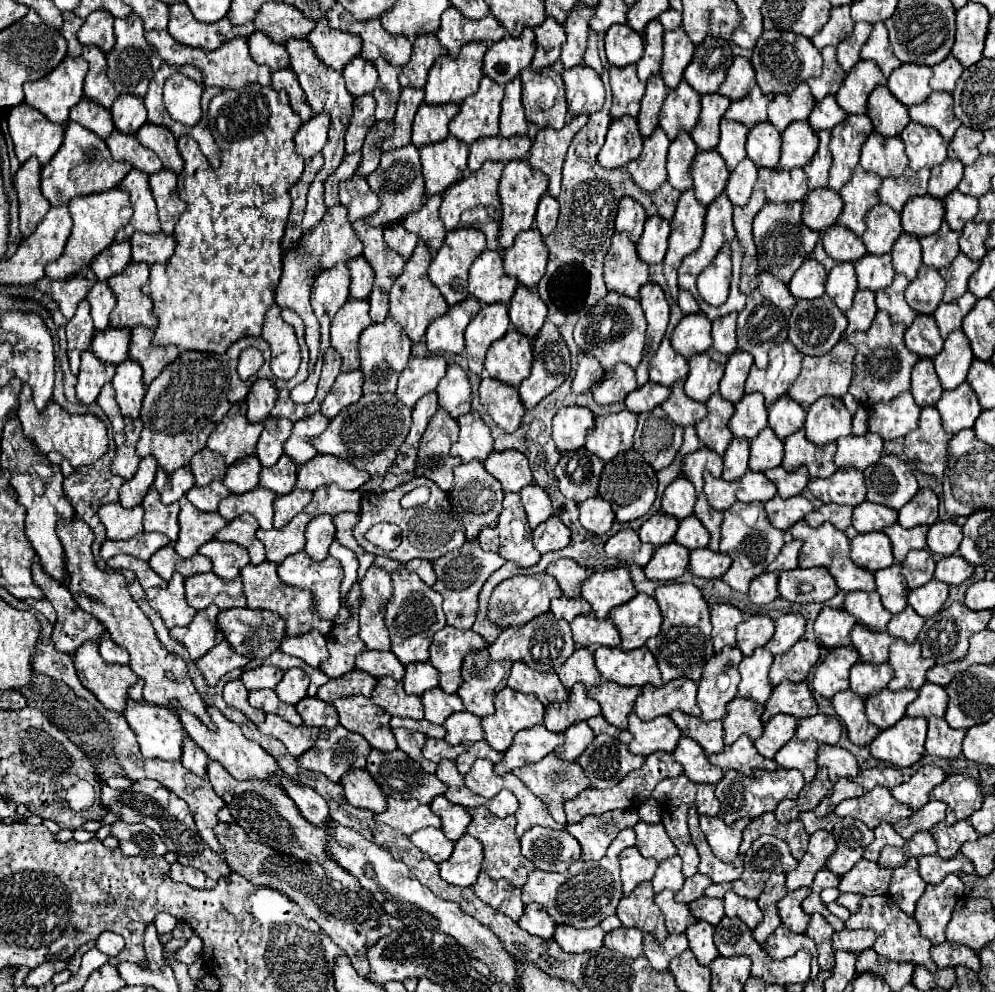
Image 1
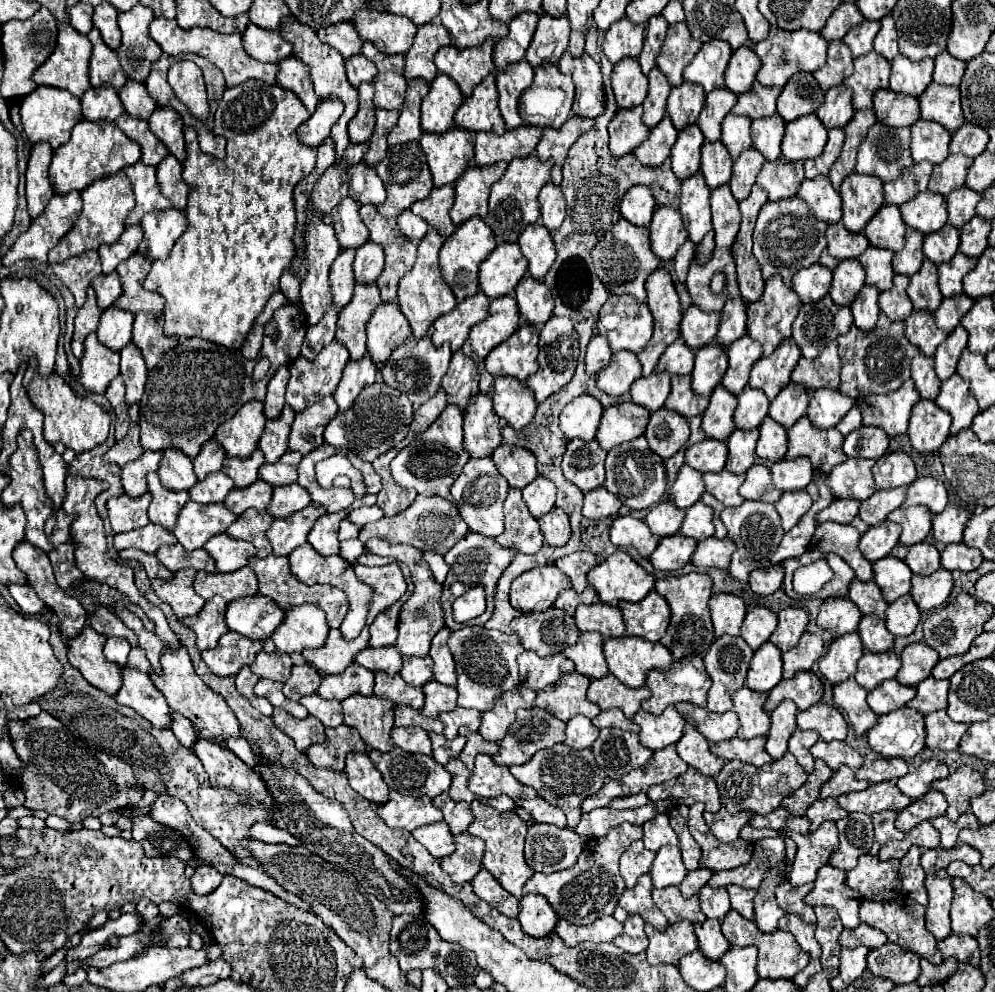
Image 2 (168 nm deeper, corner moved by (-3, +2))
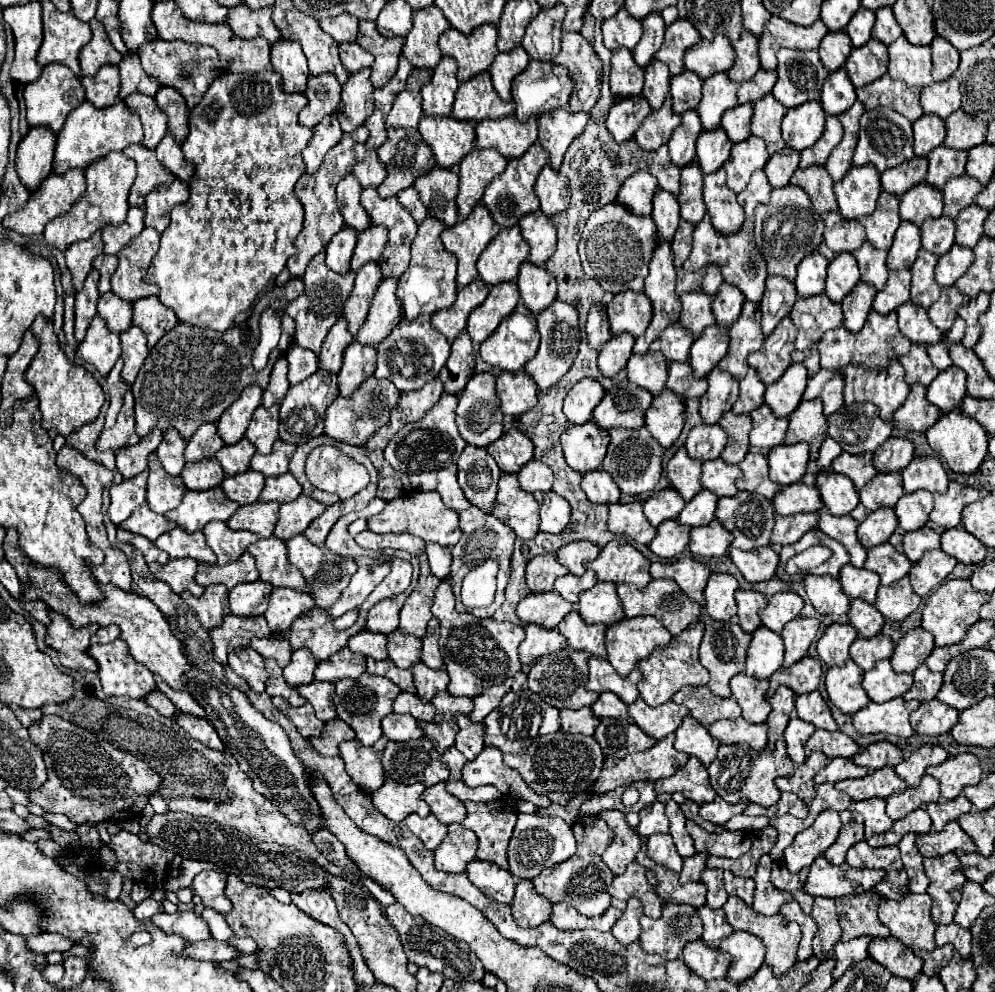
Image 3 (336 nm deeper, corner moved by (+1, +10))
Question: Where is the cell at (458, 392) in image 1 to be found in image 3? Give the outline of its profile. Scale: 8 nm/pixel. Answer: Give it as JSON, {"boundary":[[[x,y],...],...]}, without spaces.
{"boundary":[[[466,332],[452,342],[452,354],[448,364],[440,370],[440,380],[448,394],[458,394],[474,374],[474,346]]]}

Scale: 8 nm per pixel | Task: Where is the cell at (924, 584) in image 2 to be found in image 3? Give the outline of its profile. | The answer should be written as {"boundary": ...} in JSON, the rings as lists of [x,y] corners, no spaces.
{"boundary":[[[932,550],[928,554],[924,554],[910,570],[910,582],[912,582],[912,590],[918,596],[926,596],[934,586],[938,586],[942,580],[948,578],[948,574],[954,570],[956,566],[956,558],[948,556],[942,550]]]}

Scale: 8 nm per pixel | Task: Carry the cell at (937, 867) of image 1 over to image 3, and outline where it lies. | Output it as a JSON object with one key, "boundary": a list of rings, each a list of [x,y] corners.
{"boundary":[[[956,820],[948,822],[940,832],[920,834],[916,838],[916,848],[924,858],[942,856],[942,854],[956,852],[956,850],[976,852],[974,840],[960,828],[960,824]]]}

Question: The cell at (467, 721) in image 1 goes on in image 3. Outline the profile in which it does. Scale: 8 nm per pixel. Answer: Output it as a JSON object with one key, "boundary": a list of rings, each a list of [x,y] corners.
{"boundary":[[[436,692],[436,696],[432,698],[432,704],[434,704],[434,708],[436,708],[436,716],[434,716],[434,722],[436,722],[436,724],[452,720],[456,712],[470,714],[472,708],[474,708],[472,698],[450,696],[448,692]]]}

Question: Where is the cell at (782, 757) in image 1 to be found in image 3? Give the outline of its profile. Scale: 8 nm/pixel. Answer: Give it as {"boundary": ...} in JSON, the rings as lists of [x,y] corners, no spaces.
{"boundary":[[[792,714],[788,726],[786,726],[786,732],[784,732],[784,738],[786,738],[786,744],[788,744],[788,756],[796,762],[796,764],[802,764],[806,754],[804,754],[804,744],[806,740],[812,736],[814,732],[814,726],[808,724],[806,720],[798,718]]]}

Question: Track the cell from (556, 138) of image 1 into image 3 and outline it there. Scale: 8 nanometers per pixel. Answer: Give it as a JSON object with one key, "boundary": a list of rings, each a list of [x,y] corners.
{"boundary":[[[558,108],[556,112],[548,112],[548,116],[540,116],[538,142],[550,154],[550,166],[554,170],[560,168],[564,152],[568,150],[572,140],[582,134],[588,120],[590,116],[586,112],[574,114],[566,108]]]}

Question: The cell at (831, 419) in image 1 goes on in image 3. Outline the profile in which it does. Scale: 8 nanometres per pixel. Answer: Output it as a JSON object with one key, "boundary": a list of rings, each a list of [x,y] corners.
{"boundary":[[[820,368],[820,372],[808,380],[804,392],[804,400],[812,398],[820,398],[824,402],[824,416],[836,412],[844,404],[844,374]]]}

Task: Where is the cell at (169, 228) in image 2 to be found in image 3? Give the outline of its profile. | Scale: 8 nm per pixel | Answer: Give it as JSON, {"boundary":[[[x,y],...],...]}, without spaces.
{"boundary":[[[174,180],[172,184],[168,184],[168,188],[158,188],[146,200],[146,216],[144,216],[146,226],[164,232],[170,224],[170,210],[186,200],[188,200],[188,184],[184,184],[182,180]]]}

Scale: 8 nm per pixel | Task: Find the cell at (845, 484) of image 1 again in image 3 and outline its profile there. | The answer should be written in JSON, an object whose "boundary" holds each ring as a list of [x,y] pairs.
{"boundary":[[[842,452],[838,458],[832,460],[832,470],[848,476],[858,490],[878,474],[876,468],[872,466],[872,452],[856,454],[856,456]]]}

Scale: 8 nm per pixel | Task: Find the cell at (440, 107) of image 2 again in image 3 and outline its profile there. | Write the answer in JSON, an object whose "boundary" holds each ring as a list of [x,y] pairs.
{"boundary":[[[442,58],[440,64],[434,68],[432,82],[422,88],[422,108],[426,116],[450,116],[454,94],[458,88],[456,80],[456,60]]]}

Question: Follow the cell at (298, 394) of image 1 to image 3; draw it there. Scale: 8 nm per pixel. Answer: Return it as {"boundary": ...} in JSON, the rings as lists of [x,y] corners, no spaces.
{"boundary":[[[344,226],[336,236],[332,236],[330,244],[326,246],[328,268],[332,268],[338,274],[344,274],[350,270],[350,258],[356,246],[356,236],[358,232],[348,226]]]}

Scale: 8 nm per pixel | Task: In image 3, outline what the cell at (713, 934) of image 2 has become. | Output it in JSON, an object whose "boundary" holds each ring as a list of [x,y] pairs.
{"boundary":[[[702,906],[698,912],[700,912],[700,918],[702,918],[702,922],[704,922],[702,940],[704,940],[708,946],[718,948],[720,942],[734,932],[732,926],[726,922],[724,910],[712,910],[712,908],[708,908],[708,906]]]}

